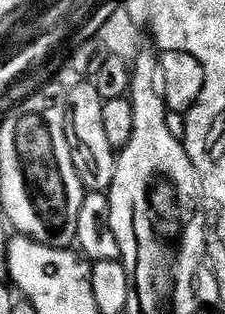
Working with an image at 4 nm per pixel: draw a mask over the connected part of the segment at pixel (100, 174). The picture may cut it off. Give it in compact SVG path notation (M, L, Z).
M76 79L71 83L73 85L67 86L64 94L64 130L70 143L74 167L85 190L104 191L116 166L114 147L110 139L106 139L106 131L102 128L102 107L105 101L99 97L91 80Z

